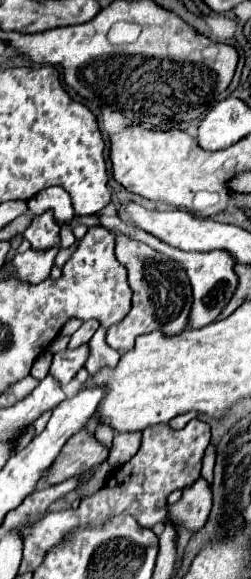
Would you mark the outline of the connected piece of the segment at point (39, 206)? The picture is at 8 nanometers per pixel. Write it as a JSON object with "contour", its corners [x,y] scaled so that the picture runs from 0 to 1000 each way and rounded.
{"contour":[[[203,321],[203,325],[179,325],[171,332],[155,332],[147,339],[131,339],[116,349],[108,349],[116,363],[131,370],[171,370],[187,363],[211,363],[219,370],[219,380],[251,387],[275,387],[291,380],[291,356],[283,356],[283,342],[275,335],[235,325],[235,321]]]}

